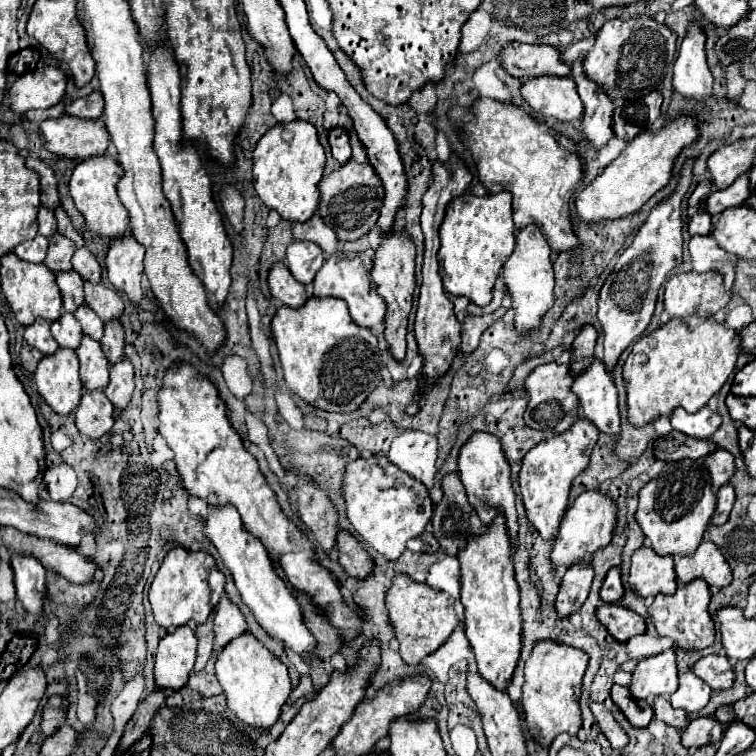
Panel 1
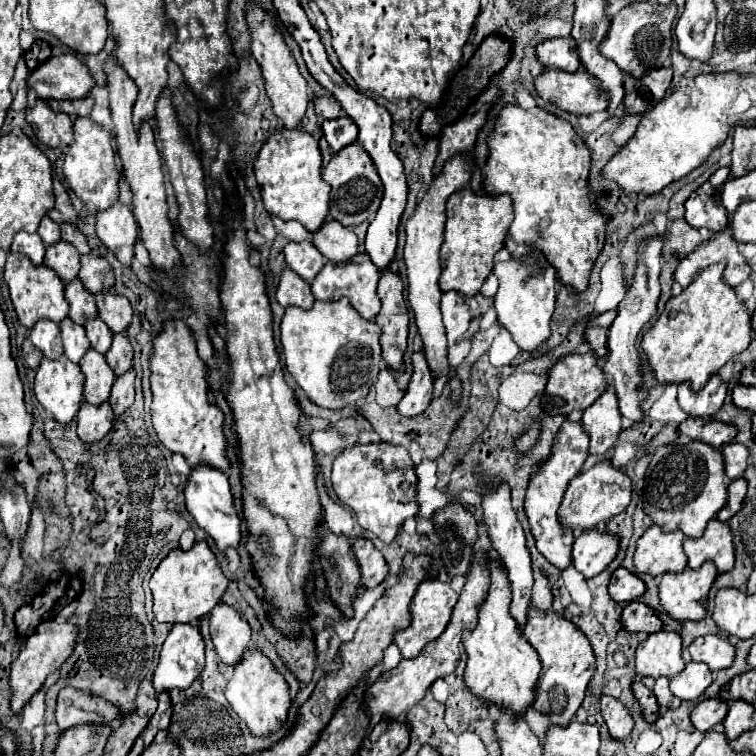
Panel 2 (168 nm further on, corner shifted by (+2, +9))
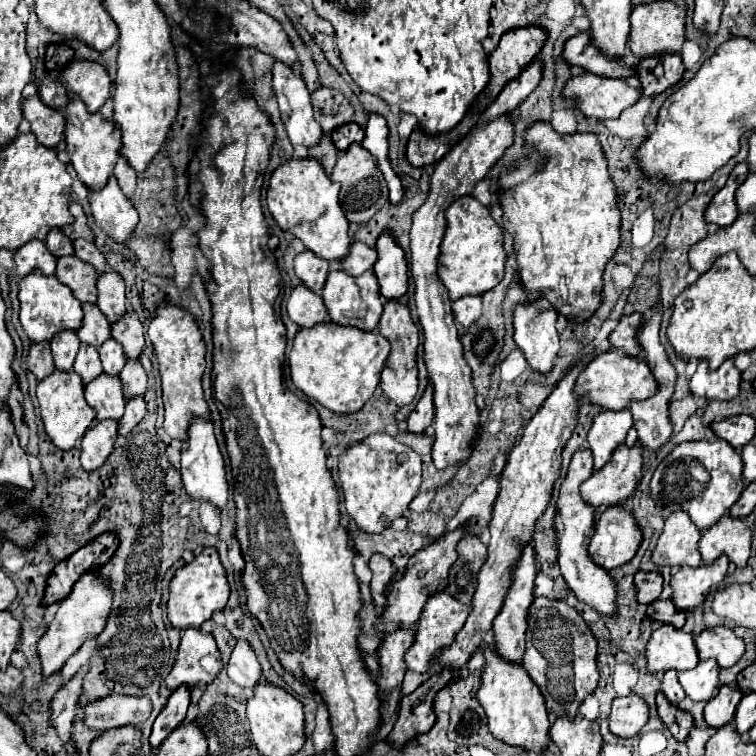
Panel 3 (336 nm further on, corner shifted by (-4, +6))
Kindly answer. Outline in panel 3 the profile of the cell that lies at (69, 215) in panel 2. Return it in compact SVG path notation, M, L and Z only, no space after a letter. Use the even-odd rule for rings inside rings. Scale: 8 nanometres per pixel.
M72 201L72 203L70 203L70 213L74 215L74 223L62 227L62 231L64 231L70 239L78 239L78 237L82 237L82 239L92 241L94 235L92 235L92 231L90 231L88 225L86 225L86 215L84 215L82 207L80 207L78 203Z

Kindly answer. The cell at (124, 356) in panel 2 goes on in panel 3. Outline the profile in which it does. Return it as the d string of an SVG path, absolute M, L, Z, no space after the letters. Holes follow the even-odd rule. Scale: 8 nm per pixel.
M126 357L126 365L122 367L120 379L122 379L122 391L124 391L126 399L136 397L136 395L144 395L144 391L146 391L146 371L140 365L138 359Z

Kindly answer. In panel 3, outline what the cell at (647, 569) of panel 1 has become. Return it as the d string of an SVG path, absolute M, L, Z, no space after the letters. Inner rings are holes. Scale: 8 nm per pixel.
M676 511L672 513L664 529L656 541L656 547L652 549L652 561L662 567L698 567L700 557L698 557L698 537L700 531L698 527L690 521L688 513Z

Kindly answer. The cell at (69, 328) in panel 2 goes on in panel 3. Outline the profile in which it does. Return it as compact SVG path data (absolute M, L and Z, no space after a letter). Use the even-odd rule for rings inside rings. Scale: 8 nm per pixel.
M86 343L80 345L80 351L74 361L74 371L82 377L82 383L92 381L94 377L98 377L98 373L102 373L102 363L100 363L98 351L92 345L86 345Z

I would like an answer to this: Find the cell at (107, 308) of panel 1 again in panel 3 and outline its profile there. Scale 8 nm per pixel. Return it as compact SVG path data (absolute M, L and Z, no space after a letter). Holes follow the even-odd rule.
M126 311L118 321L110 323L112 337L124 347L126 357L138 359L144 347L144 329L134 311Z

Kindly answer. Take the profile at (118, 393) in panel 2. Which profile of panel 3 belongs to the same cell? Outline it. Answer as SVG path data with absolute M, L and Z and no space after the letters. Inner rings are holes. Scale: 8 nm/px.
M140 395L132 397L132 399L126 399L126 409L124 409L122 421L118 423L118 433L128 435L132 431L132 427L140 423L144 413L146 413L146 403L144 403L144 399Z

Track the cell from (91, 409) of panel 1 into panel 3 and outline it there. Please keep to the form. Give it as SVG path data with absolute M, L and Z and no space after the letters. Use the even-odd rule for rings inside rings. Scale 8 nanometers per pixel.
M106 419L106 421L94 421L94 425L84 433L82 437L82 455L80 463L84 469L94 469L100 467L108 455L114 449L114 441L118 437L118 421L116 419Z

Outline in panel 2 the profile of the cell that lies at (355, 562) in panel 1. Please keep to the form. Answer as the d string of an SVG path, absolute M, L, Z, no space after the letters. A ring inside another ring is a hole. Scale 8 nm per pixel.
M358 538L354 542L352 550L360 564L362 586L376 588L378 584L382 584L384 578L388 576L388 564L384 562L384 556L380 554L380 550L376 550L376 546L366 538Z

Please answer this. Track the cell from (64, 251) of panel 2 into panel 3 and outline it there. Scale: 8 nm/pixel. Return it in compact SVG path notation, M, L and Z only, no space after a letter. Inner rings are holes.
M58 257L56 265L56 277L68 285L74 293L74 297L82 303L94 303L96 301L96 269L92 265L86 265L78 257Z

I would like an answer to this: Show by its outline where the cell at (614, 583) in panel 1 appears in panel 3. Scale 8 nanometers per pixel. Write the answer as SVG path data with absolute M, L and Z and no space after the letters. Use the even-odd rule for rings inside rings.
M638 571L634 575L634 585L636 585L636 599L638 603L642 605L648 605L652 601L656 601L662 593L662 575L652 571L652 573L646 573L646 571Z

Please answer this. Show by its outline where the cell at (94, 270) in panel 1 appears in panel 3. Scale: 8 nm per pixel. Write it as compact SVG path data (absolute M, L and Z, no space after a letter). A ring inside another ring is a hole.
M104 271L98 275L98 301L96 305L108 317L108 321L116 321L126 311L124 299L124 281L114 271Z

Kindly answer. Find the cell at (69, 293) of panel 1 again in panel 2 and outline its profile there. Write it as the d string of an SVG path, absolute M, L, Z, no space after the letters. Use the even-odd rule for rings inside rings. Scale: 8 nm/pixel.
M74 280L66 286L66 300L70 304L70 318L72 322L84 326L88 318L96 318L96 304L94 296L88 294L88 290L82 286L80 280Z

